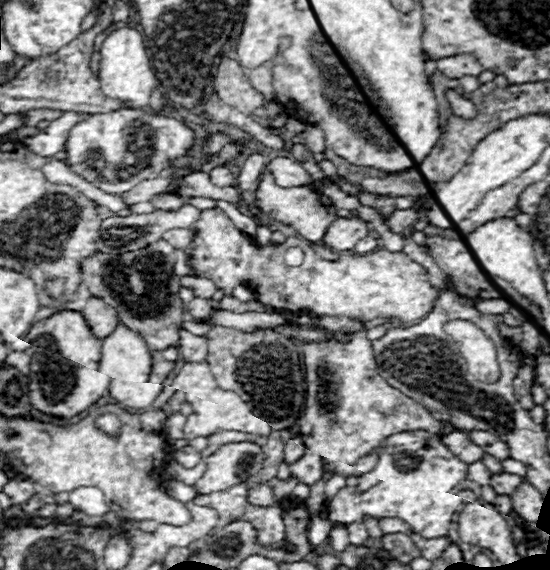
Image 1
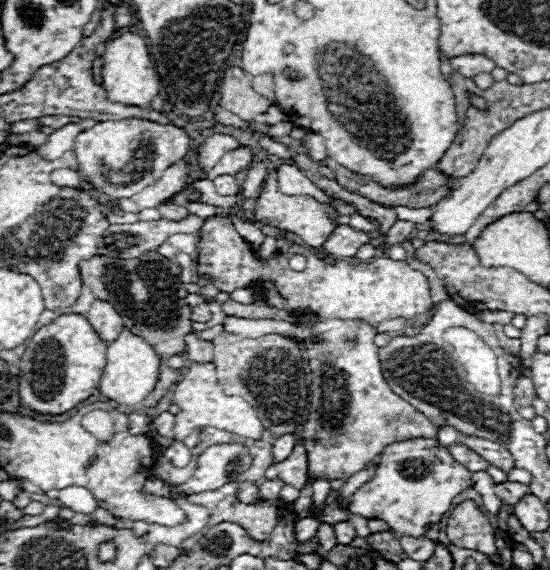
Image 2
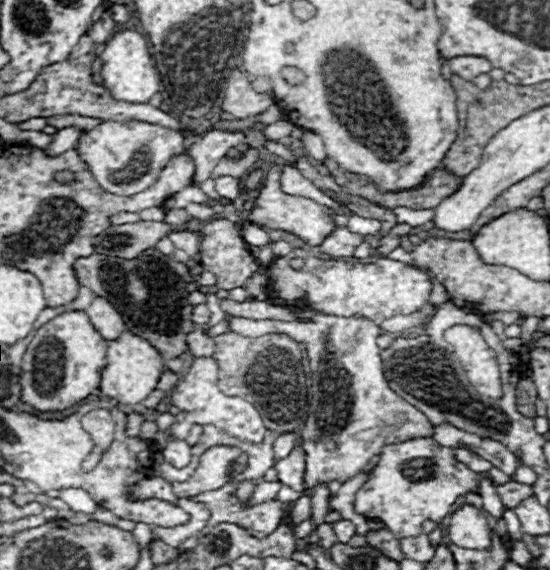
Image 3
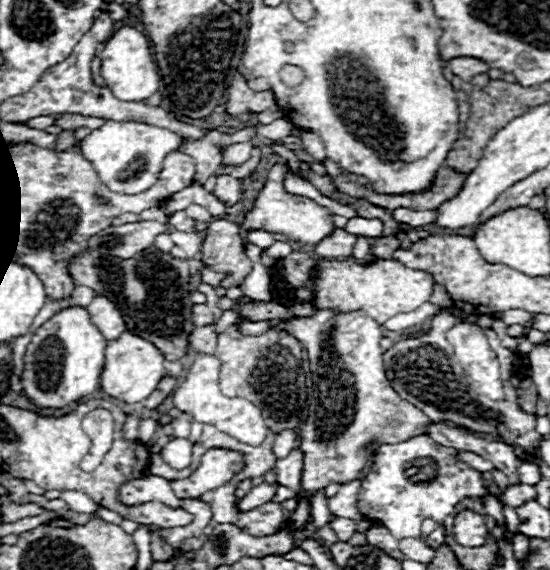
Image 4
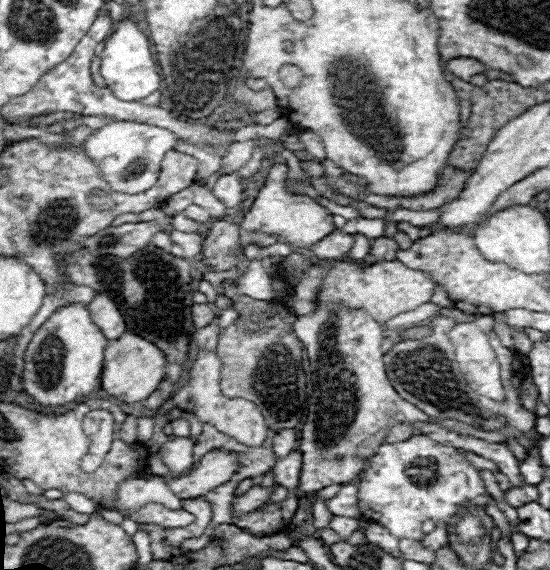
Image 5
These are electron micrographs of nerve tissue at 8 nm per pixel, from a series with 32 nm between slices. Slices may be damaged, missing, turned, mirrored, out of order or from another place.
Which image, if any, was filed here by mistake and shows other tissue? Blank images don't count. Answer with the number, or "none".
none

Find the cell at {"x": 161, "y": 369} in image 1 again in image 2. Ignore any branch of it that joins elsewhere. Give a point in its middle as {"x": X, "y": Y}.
{"x": 168, "y": 376}

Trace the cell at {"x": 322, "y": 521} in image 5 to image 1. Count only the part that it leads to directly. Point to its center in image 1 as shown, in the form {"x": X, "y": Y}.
{"x": 335, "y": 482}

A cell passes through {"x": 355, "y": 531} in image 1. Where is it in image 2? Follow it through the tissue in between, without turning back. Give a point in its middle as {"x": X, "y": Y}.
{"x": 345, "y": 533}

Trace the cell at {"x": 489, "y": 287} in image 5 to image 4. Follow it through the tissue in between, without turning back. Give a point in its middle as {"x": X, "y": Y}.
{"x": 473, "y": 285}

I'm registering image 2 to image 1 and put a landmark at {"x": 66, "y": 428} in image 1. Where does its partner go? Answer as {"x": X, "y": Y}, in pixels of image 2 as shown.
{"x": 56, "y": 427}

